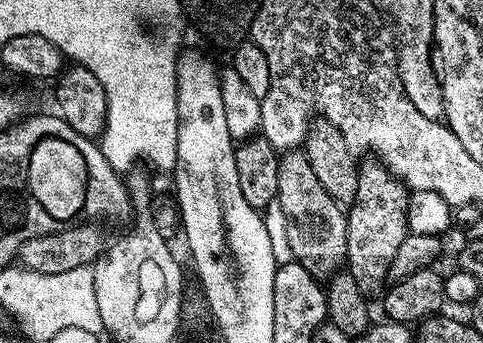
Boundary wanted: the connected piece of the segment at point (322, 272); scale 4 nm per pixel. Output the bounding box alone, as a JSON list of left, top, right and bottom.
[278,151,348,279]

